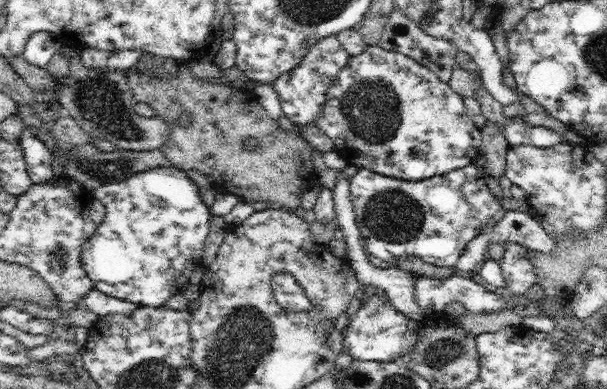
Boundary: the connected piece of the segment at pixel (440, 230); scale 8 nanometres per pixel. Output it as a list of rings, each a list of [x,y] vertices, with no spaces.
[[[475,163],[416,182],[384,176],[365,168],[357,170],[354,176],[351,199],[357,225],[363,236],[361,243],[365,243],[368,253],[386,260],[392,266],[396,266],[398,258],[408,256],[415,256],[436,266],[455,266],[468,242],[482,233],[487,224],[502,220],[508,209],[506,202],[499,201],[491,193],[485,183],[487,176],[482,167]]]

